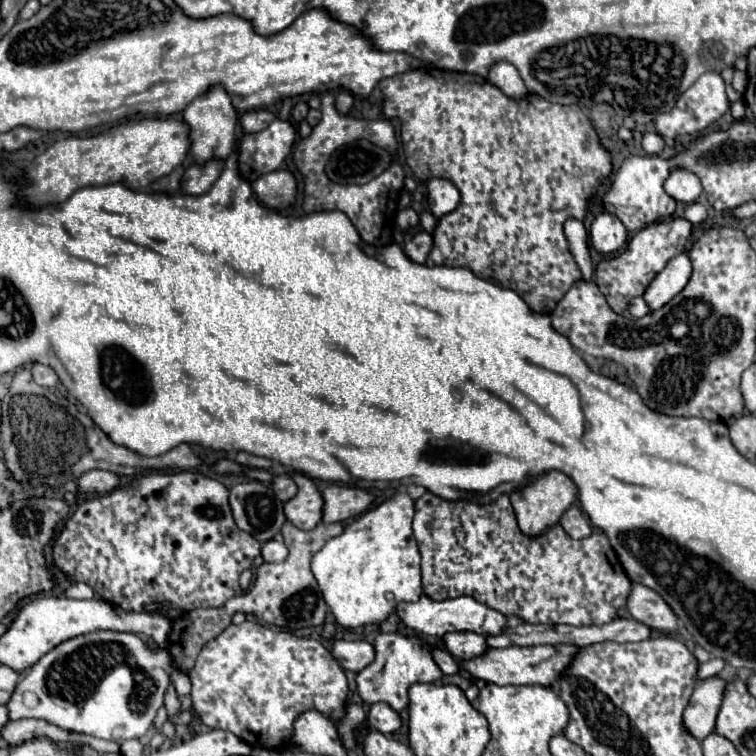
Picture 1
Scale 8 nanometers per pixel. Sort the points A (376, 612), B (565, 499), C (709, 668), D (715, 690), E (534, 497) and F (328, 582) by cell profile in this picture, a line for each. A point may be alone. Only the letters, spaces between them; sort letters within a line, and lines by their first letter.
A F
B E
C
D

